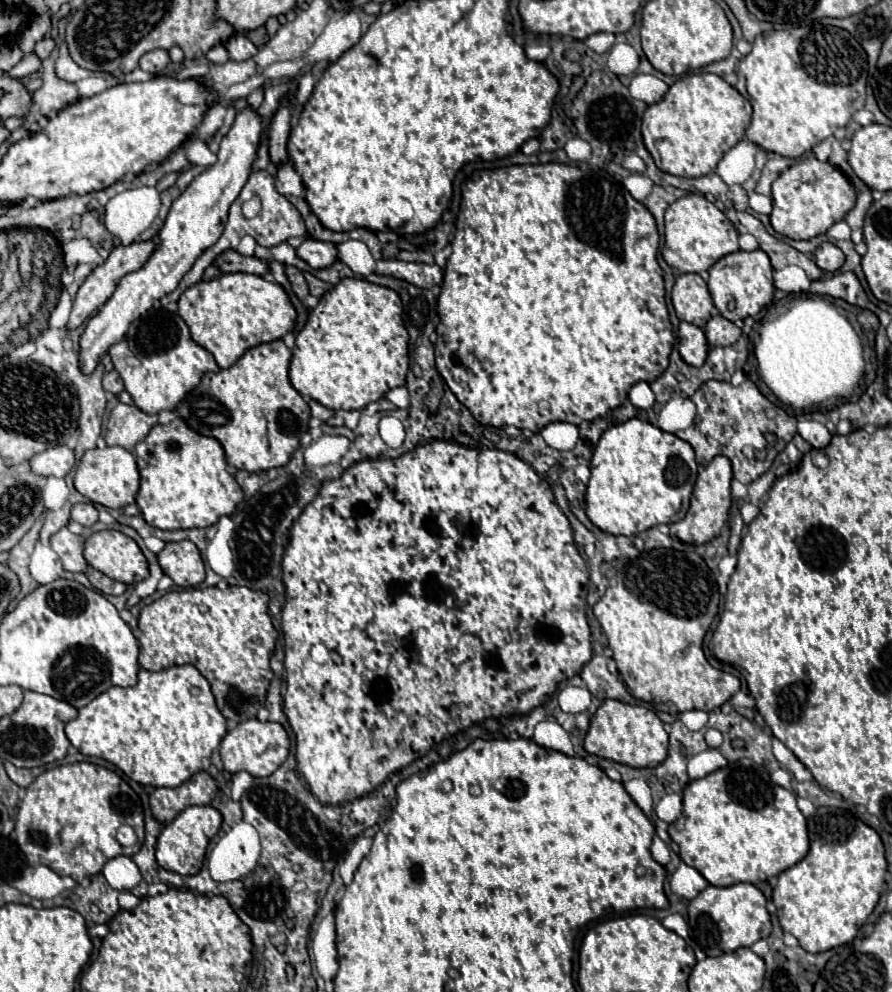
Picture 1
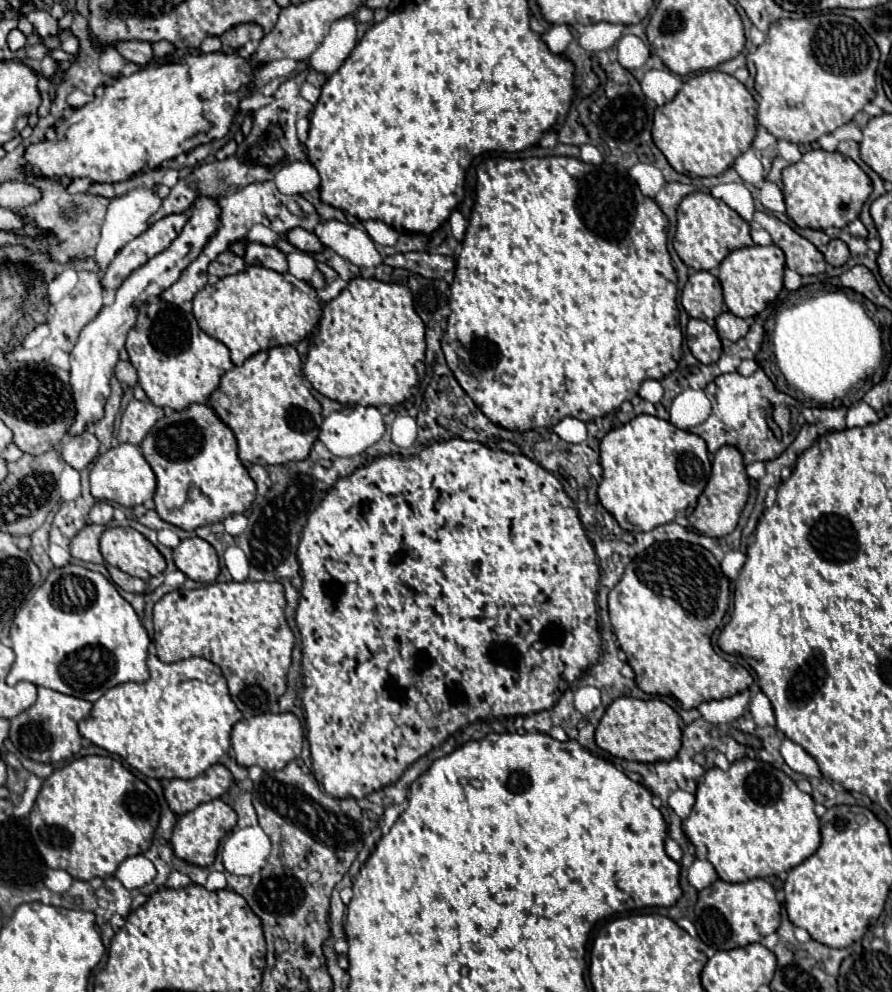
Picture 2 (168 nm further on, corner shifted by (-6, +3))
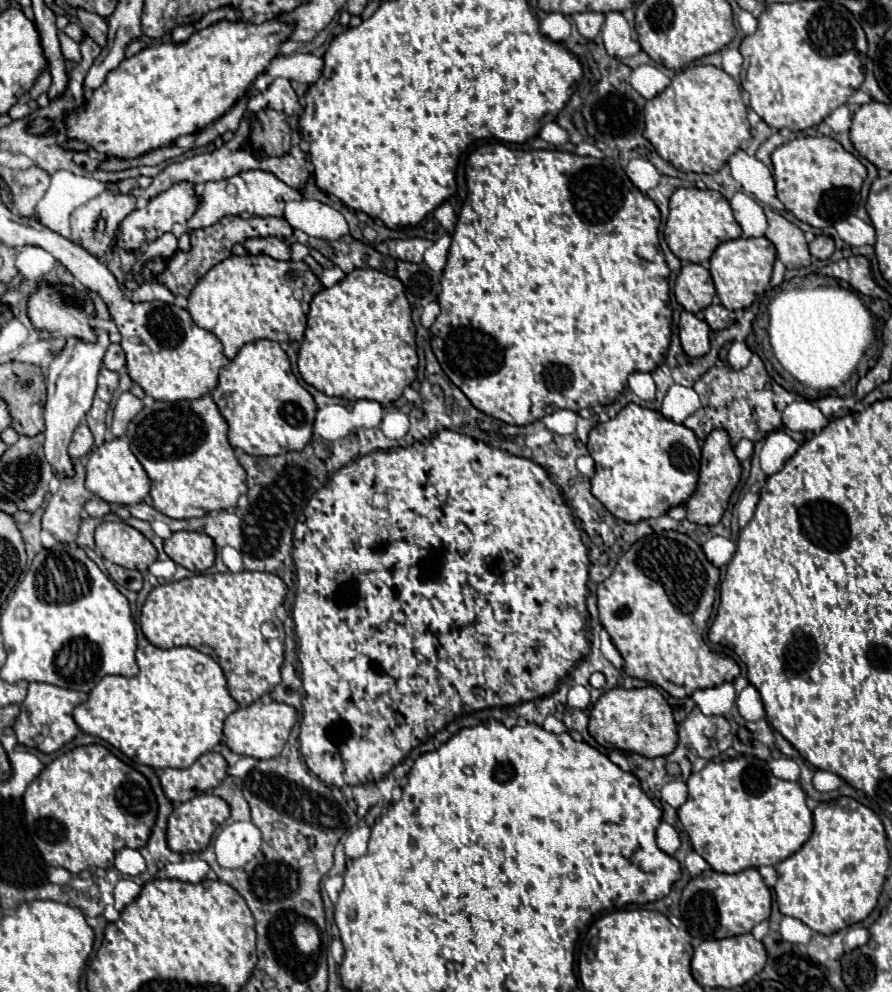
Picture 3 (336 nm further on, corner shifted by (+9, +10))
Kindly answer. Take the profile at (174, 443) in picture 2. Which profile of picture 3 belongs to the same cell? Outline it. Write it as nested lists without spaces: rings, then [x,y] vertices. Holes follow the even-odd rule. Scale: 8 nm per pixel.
[[[204,395],[194,401],[174,401],[174,403],[154,401],[150,407],[144,407],[128,423],[126,435],[130,439],[132,453],[142,463],[142,467],[146,469],[152,481],[150,495],[152,495],[154,507],[172,519],[202,517],[212,511],[224,511],[228,507],[236,507],[240,495],[248,491],[246,471],[238,463],[234,449],[228,441],[228,423],[210,395]]]

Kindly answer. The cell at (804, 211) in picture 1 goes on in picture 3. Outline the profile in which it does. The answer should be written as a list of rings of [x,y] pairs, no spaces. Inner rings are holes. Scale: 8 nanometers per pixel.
[[[798,137],[788,141],[774,149],[772,165],[778,199],[796,219],[826,229],[856,213],[860,189],[866,179],[866,167],[832,137]]]

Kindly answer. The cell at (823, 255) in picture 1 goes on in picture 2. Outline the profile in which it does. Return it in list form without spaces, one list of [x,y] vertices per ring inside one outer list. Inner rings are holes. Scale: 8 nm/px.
[[[837,238],[831,240],[831,242],[827,244],[825,260],[827,260],[827,264],[831,264],[831,266],[835,266],[835,268],[843,266],[843,264],[849,260],[849,248],[847,248],[847,244],[841,242],[841,240],[837,240]]]

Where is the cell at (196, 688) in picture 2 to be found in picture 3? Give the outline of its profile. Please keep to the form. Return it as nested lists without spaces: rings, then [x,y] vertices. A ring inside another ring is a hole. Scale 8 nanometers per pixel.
[[[146,645],[136,651],[136,661],[140,673],[136,677],[106,675],[88,695],[88,701],[78,705],[74,711],[76,725],[94,737],[104,739],[112,747],[120,749],[126,757],[136,763],[148,765],[152,769],[184,769],[190,767],[200,755],[212,751],[222,741],[224,719],[238,709],[238,703],[232,699],[222,667],[208,655],[200,653],[194,647],[172,647],[158,649]]]

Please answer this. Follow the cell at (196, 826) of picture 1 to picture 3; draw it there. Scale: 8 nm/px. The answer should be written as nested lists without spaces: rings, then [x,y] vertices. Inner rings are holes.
[[[198,795],[186,803],[176,805],[176,809],[172,811],[172,815],[168,817],[168,847],[176,853],[198,853],[202,849],[208,847],[214,831],[218,829],[218,825],[222,825],[226,819],[230,817],[230,807],[224,799],[216,797],[216,795]]]

